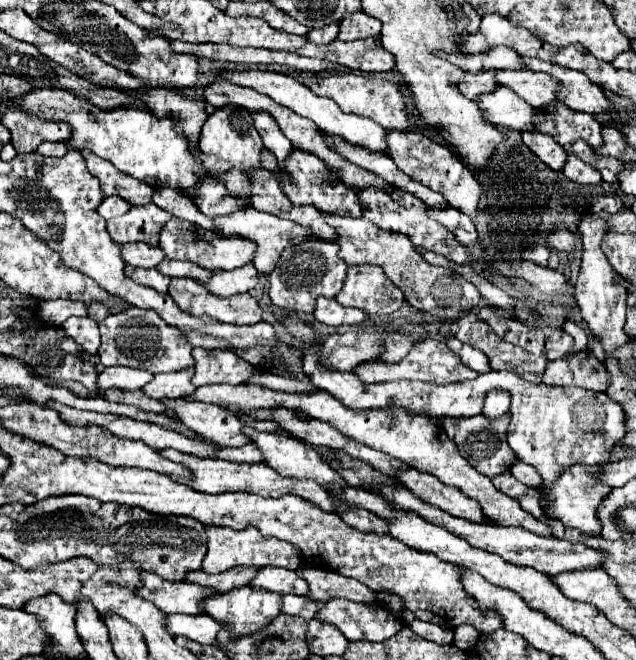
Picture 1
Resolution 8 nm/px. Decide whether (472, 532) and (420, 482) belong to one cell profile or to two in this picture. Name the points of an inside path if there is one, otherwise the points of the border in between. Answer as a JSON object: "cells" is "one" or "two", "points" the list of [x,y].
{"cells":"two","points":[[403,486],[406,486],[422,501],[435,505],[454,517],[467,519],[474,523],[493,524]]}

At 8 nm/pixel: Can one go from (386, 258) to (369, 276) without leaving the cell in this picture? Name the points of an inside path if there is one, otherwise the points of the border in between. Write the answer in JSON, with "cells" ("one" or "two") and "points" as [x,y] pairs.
{"cells":"two","points":[[348,266],[370,264],[381,267],[388,276],[388,279],[402,290],[405,300]]}

